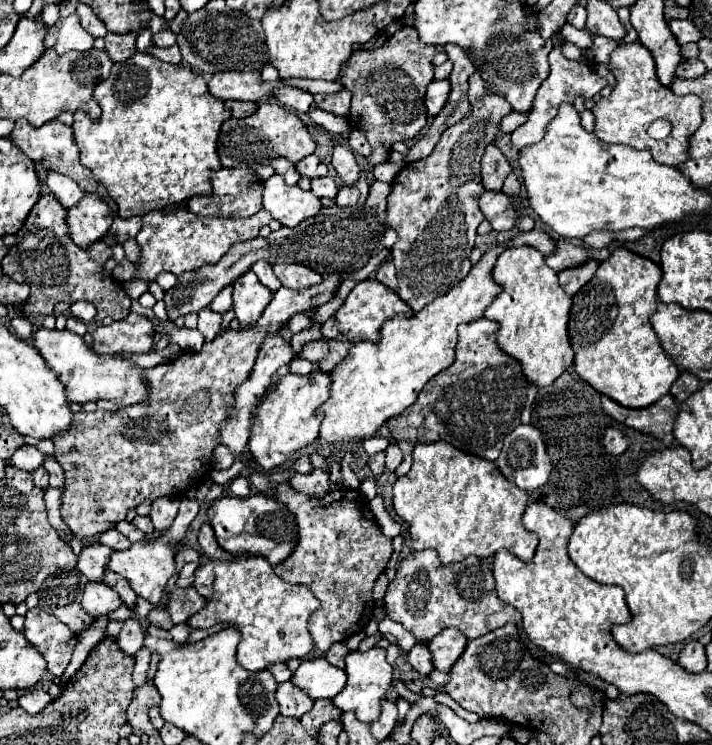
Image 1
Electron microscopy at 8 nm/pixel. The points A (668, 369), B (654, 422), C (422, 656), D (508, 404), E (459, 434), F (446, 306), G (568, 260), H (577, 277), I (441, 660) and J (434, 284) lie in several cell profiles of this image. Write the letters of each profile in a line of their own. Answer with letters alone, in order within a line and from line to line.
A
B
C
D E
F
G
H
I
J

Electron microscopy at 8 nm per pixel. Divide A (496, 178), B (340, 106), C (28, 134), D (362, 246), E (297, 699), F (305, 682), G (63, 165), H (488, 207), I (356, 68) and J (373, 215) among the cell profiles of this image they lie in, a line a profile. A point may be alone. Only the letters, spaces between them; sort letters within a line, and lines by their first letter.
A
B
C G
D J
E
F
H
I

